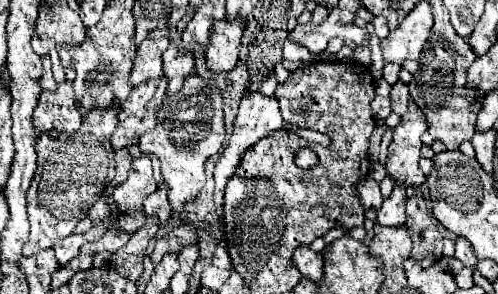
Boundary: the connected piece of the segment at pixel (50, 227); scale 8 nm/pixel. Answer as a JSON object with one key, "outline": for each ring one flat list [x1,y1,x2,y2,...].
{"outline":[[111,103,111,107,97,107,95,111,87,113,87,119,75,135,63,133,61,137,53,139,43,133,39,137,37,169,27,193,30,235,22,250,25,257,53,247,60,235,71,235,77,223,105,193,105,185,111,183,115,175,111,135,117,127,119,111,119,103]]}

